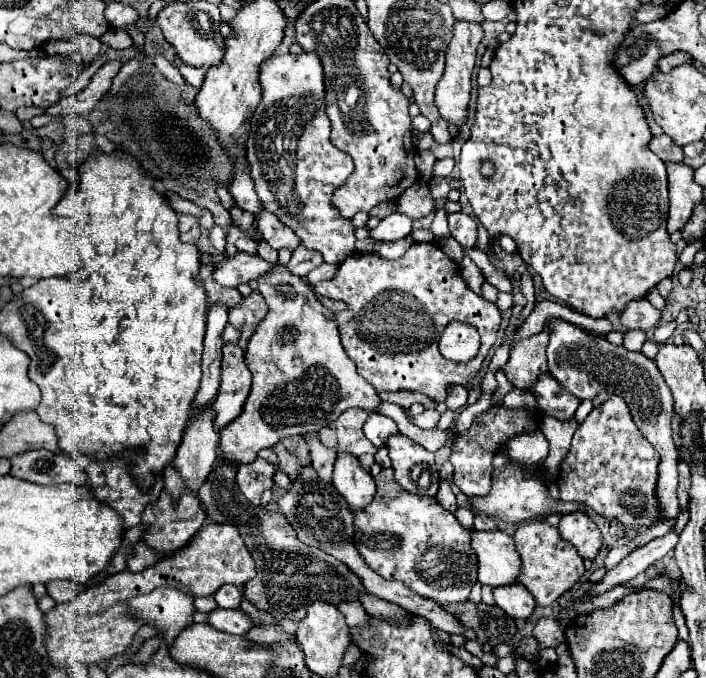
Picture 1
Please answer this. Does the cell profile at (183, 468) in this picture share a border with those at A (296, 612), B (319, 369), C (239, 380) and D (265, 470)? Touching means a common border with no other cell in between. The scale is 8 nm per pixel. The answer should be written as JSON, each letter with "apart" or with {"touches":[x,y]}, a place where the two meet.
{"A":{"touches":[207,476]},"B":{"touches":[219,444]},"C":{"touches":[214,419]},"D":"apart"}

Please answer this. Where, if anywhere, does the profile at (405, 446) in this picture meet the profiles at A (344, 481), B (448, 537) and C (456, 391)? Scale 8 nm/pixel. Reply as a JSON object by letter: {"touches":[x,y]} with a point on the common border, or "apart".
{"A":"apart","B":{"touches":[407,490]},"C":"apart"}

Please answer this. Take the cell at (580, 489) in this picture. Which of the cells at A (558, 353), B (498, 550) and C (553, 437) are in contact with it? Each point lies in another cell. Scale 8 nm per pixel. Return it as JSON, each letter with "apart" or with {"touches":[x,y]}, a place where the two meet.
{"A":{"touches":[649,443]},"B":"apart","C":{"touches":[567,452]}}

